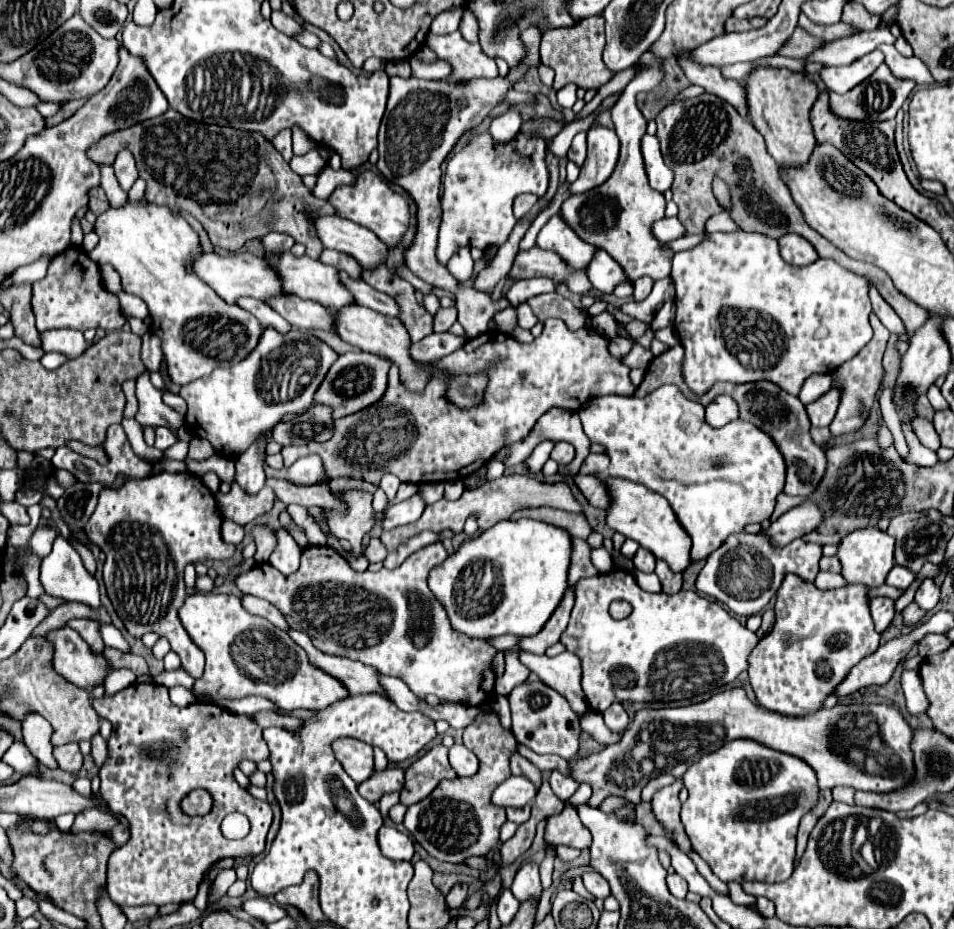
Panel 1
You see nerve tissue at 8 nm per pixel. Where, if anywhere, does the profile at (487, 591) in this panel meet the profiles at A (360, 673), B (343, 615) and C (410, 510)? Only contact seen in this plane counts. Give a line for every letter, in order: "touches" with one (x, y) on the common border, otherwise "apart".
A: apart
B: touches (445, 606)
C: apart

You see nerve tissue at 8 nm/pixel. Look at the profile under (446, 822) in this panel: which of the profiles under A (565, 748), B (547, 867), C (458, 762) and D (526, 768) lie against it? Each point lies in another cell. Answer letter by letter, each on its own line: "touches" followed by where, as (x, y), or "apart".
A: touches (514, 736)
B: apart
C: touches (477, 761)
D: touches (509, 763)

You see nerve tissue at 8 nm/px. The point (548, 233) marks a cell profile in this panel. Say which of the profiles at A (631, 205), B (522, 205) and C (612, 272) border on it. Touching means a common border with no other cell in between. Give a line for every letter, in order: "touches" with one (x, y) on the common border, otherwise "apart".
A: touches (575, 232)
B: apart
C: touches (592, 259)

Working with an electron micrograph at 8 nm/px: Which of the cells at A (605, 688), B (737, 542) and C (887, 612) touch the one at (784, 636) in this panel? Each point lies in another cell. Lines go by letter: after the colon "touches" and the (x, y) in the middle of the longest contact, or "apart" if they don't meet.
A: touches (750, 653)
B: touches (797, 575)
C: touches (872, 617)

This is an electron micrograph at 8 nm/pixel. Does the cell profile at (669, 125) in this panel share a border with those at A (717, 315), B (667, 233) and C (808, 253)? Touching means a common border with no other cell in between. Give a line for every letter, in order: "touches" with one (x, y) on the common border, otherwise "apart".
A: touches (844, 267)
B: touches (682, 225)
C: touches (804, 238)

